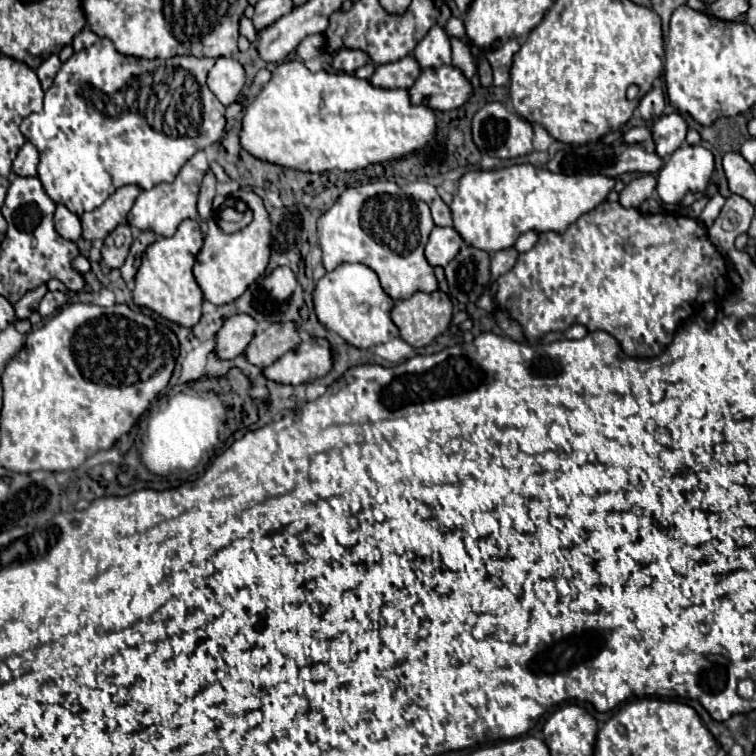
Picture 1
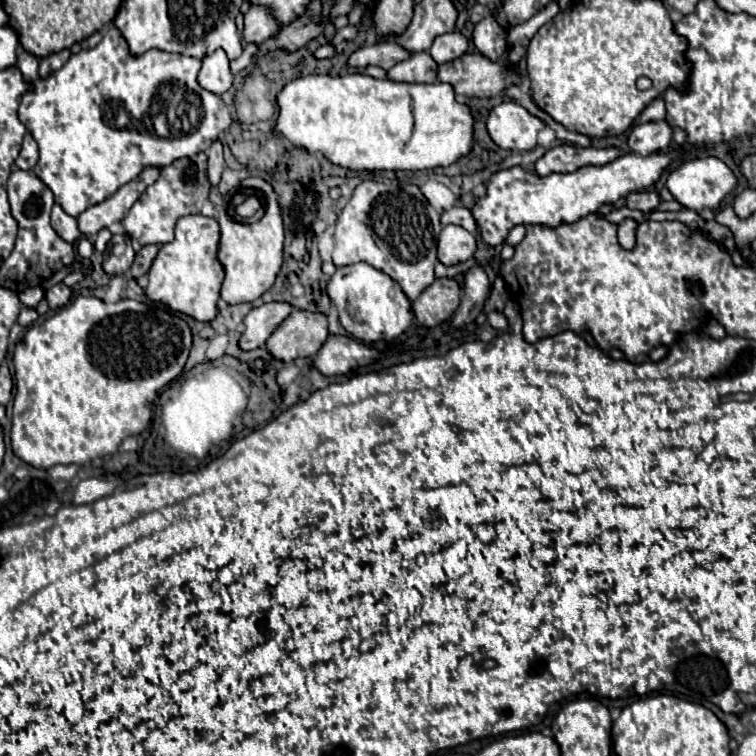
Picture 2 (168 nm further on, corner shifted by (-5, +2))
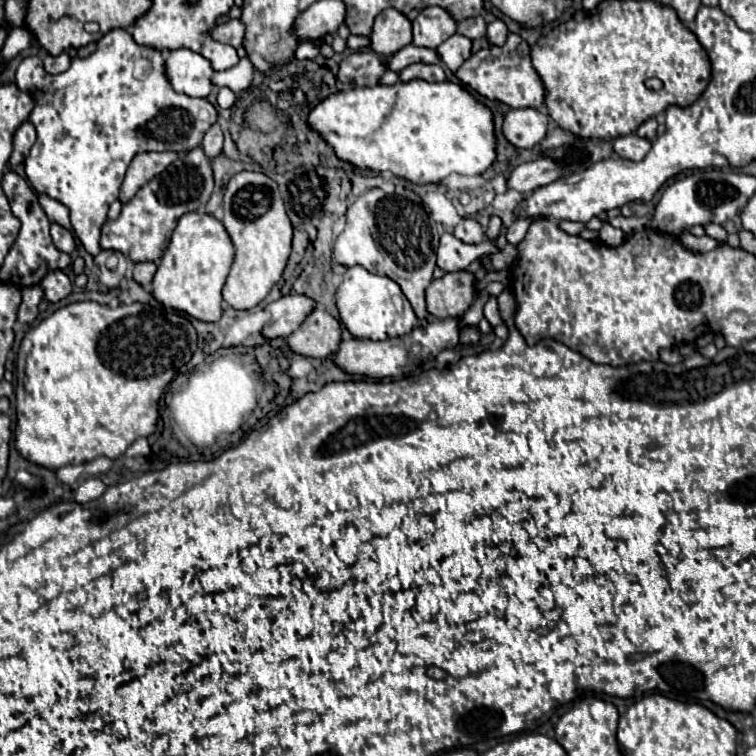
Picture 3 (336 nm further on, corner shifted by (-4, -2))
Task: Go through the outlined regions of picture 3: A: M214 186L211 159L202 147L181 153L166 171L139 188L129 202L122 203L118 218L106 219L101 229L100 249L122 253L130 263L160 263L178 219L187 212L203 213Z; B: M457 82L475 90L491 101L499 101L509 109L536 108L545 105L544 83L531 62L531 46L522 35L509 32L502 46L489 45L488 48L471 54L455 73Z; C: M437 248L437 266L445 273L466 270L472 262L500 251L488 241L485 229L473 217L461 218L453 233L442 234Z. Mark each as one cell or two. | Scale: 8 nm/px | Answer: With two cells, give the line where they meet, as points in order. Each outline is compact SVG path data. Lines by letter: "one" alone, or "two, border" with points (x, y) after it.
A: one
B: one
C: two, border (452, 234), (465, 243), (479, 243), (485, 239)

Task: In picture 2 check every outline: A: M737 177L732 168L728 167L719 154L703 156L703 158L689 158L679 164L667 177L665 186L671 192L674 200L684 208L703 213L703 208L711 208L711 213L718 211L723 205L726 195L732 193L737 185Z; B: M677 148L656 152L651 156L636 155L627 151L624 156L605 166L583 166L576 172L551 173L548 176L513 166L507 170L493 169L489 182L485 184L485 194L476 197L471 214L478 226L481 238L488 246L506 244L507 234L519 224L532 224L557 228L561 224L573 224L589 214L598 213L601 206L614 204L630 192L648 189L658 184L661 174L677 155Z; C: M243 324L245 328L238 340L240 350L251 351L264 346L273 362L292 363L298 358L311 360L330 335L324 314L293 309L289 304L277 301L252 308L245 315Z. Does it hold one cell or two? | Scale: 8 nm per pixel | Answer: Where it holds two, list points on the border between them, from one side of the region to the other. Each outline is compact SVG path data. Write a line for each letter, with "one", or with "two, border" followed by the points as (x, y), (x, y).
A: one
B: one
C: two, border (294, 309), (266, 338), (264, 345)

